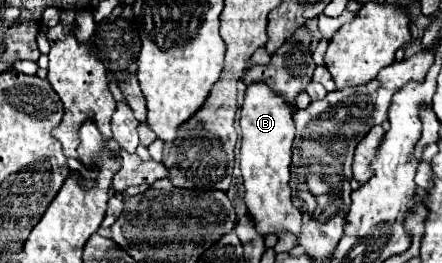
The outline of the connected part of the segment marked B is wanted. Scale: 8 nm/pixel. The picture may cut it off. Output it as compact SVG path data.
M254 83L246 89L242 113L242 147L240 147L240 169L244 177L244 201L248 215L254 221L254 227L262 239L268 235L280 237L290 231L298 235L302 227L302 215L292 203L290 195L290 159L292 159L292 141L294 141L294 121L290 105L270 91L264 83Z

